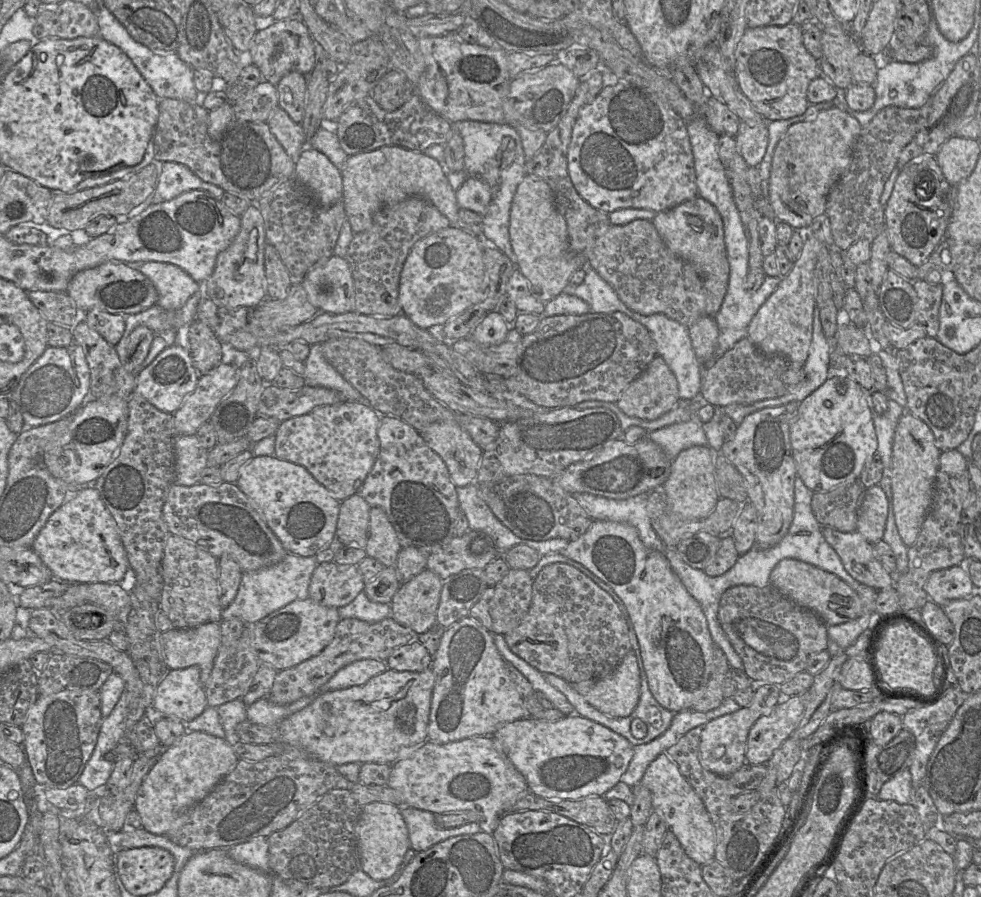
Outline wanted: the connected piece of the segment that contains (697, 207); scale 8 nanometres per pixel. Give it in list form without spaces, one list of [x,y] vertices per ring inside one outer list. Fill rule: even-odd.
[[[697,196],[673,208],[656,213],[652,222],[668,249],[697,270],[707,292],[704,316],[715,316],[727,292],[730,272],[720,213],[709,201]]]

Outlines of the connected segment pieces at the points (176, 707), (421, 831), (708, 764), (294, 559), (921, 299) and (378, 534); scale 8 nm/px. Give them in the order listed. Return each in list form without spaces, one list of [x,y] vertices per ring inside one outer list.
[[[199,667],[170,669],[157,687],[152,707],[161,716],[174,717],[183,723],[198,717],[208,707]]]
[[[401,806],[400,813],[407,827],[409,848],[416,853],[448,838],[476,834],[481,831],[477,822],[470,822],[455,828],[441,828],[436,823],[433,813],[414,807]]]
[[[762,684],[754,691],[752,702],[738,711],[715,718],[703,727],[699,743],[699,762],[703,768],[722,777],[729,777],[744,763],[748,733],[756,720],[767,714],[777,703],[780,688],[776,684]]]
[[[287,553],[281,561],[274,565],[243,572],[235,599],[222,610],[222,620],[238,618],[246,625],[253,626],[287,604],[309,598],[309,583],[317,565],[318,562],[314,556]]]
[[[915,280],[913,288],[918,296],[917,323],[925,328],[927,337],[936,338],[939,330],[939,309],[942,302],[943,285]]]
[[[371,507],[369,515],[369,535],[364,548],[367,556],[378,560],[385,567],[394,567],[401,548],[396,532],[385,512],[380,507]]]

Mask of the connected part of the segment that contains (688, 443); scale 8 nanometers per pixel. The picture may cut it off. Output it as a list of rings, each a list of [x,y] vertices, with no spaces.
[[[697,417],[687,422],[674,423],[658,430],[647,432],[649,438],[661,447],[669,460],[682,450],[692,446],[707,446],[707,437]]]

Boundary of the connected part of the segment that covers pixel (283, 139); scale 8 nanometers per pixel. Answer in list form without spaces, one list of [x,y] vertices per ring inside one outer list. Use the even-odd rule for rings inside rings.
[[[277,106],[267,121],[271,133],[284,148],[286,153],[297,158],[306,141],[302,125],[294,122],[288,113]]]

